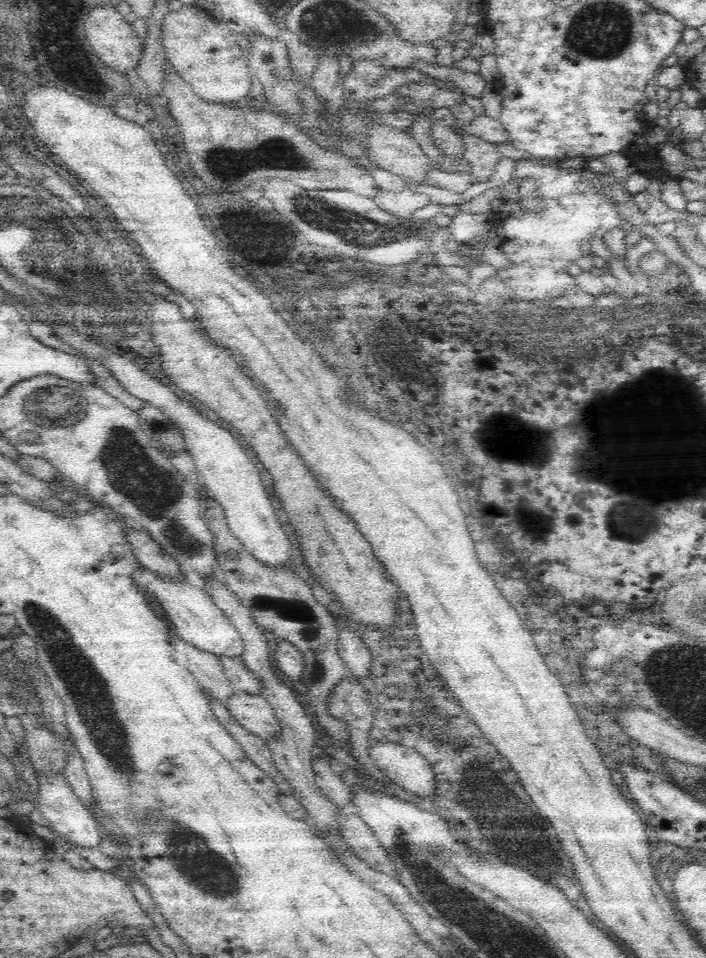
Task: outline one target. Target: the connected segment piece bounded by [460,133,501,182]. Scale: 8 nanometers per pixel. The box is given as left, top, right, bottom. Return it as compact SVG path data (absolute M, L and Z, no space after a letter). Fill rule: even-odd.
M466 133L460 135L465 142L463 156L471 164L470 176L473 176L476 182L486 182L490 178L490 174L494 172L501 154L496 151L496 146L491 142Z

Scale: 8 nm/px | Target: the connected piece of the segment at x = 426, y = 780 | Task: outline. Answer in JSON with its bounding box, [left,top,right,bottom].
[369,742,434,796]

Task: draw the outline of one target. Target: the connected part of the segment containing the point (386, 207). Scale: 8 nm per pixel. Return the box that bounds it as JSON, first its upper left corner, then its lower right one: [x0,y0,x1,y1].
[372,187,433,218]

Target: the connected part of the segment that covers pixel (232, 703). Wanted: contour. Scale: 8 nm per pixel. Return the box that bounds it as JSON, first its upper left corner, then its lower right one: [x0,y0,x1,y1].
[226,691,281,741]

